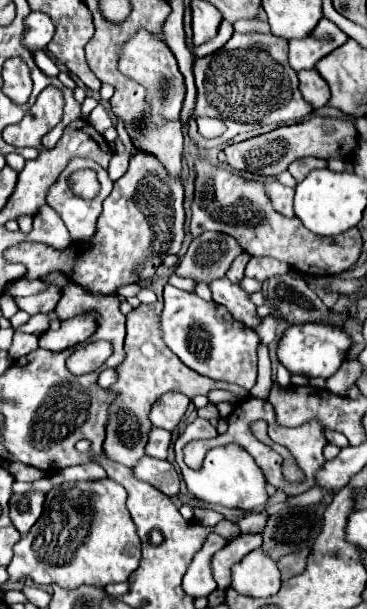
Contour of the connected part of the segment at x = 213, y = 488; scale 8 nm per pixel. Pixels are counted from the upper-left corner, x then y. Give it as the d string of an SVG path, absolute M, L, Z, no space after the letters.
M197 418L193 424L189 424L185 428L185 432L177 438L175 442L175 454L177 454L177 464L181 468L181 474L183 474L183 480L187 484L187 490L203 500L203 502L209 502L209 504L221 504L221 506L227 506L227 508L239 508L239 510L253 510L253 508L259 508L263 504L267 504L269 496L267 496L267 480L265 480L265 474L263 470L257 466L255 458L245 450L241 448L239 444L225 444L225 446L217 446L213 450L207 452L205 460L203 460L203 466L201 470L191 470L185 462L183 462L183 448L185 444L193 442L193 440L203 440L203 438L213 438L217 436L215 428L205 422L203 418Z

